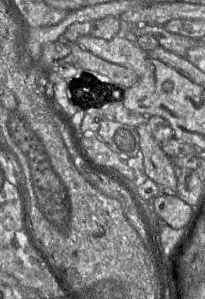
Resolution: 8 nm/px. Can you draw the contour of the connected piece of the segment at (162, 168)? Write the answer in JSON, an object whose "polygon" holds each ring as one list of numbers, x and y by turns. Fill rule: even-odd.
{"polygon":[[148,121,136,127,143,156,144,175,156,182,164,192,176,192,178,169,153,137]]}

